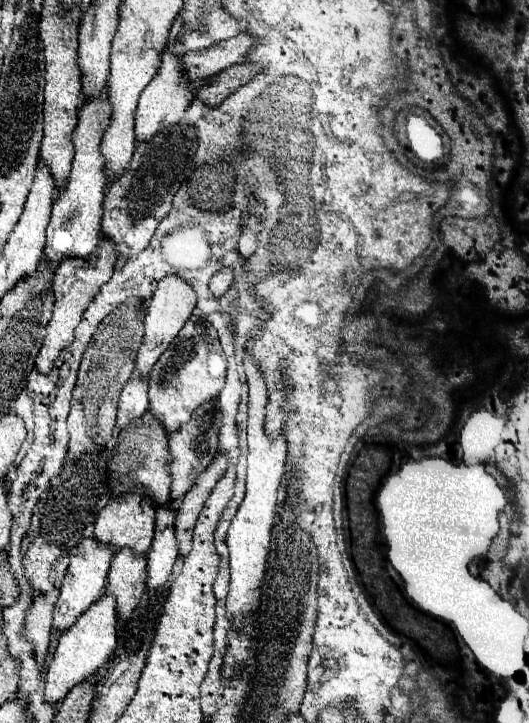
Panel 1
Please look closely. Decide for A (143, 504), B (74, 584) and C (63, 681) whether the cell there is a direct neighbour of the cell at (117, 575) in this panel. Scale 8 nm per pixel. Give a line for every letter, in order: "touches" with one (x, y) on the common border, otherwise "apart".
A: touches (131, 551)
B: touches (107, 573)
C: touches (115, 607)

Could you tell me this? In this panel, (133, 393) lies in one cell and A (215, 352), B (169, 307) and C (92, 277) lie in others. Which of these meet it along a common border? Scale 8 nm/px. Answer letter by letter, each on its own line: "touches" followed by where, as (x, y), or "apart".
A: touches (147, 394)
B: touches (139, 376)
C: apart

